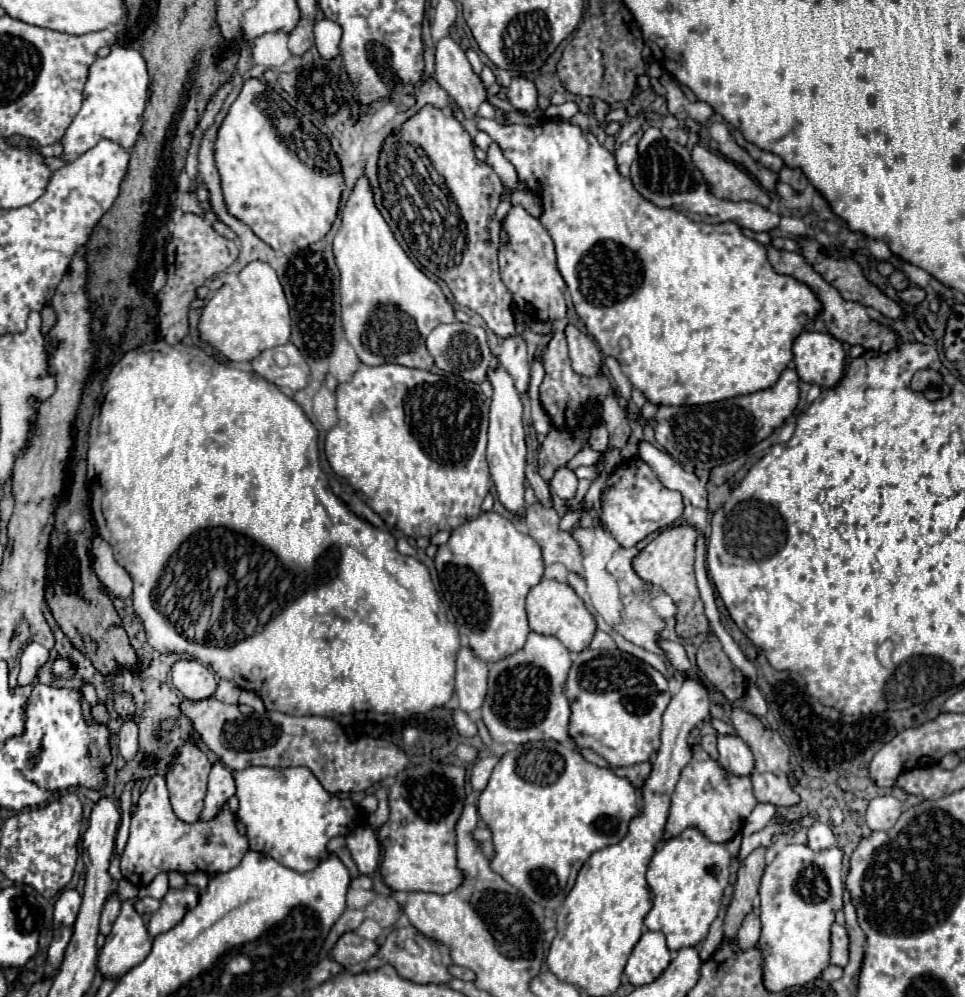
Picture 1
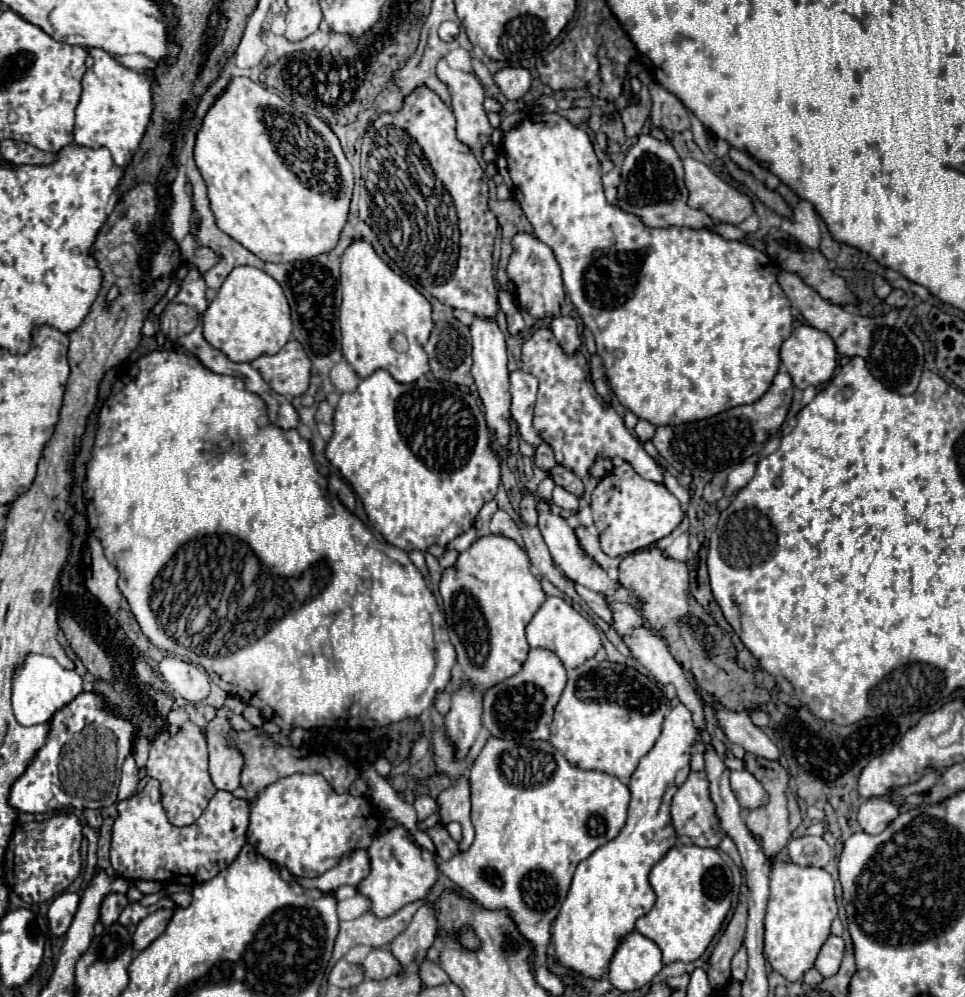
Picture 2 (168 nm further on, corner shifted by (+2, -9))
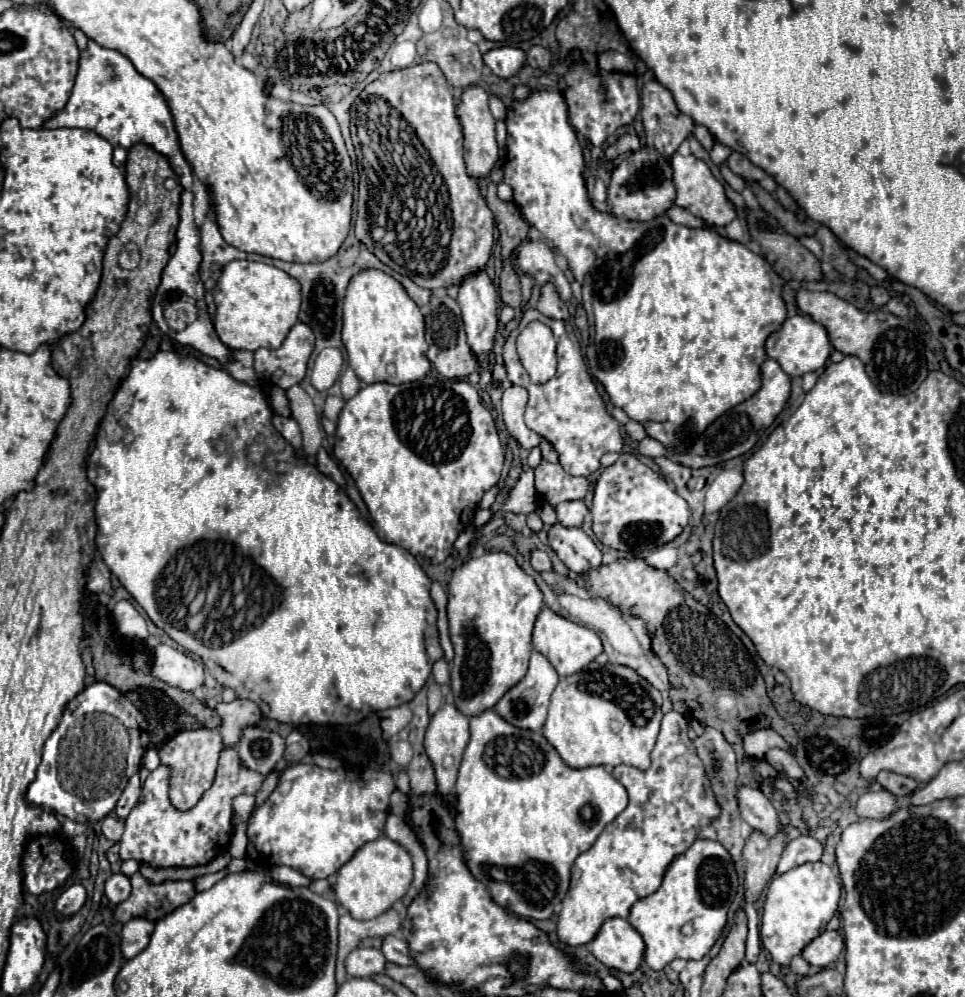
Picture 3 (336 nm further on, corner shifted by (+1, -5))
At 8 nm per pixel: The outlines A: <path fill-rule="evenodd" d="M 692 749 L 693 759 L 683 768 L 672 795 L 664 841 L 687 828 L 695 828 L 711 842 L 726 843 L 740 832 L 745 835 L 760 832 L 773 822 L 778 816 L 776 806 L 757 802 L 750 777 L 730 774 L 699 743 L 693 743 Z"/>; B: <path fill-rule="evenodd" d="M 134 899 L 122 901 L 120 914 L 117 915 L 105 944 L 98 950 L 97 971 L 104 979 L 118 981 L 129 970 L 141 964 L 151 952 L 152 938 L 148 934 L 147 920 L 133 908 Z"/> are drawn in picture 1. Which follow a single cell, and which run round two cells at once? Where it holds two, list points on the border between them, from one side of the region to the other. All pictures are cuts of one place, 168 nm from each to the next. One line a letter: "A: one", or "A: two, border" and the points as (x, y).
A: two, border (758, 803), (744, 819), (741, 831)
B: one

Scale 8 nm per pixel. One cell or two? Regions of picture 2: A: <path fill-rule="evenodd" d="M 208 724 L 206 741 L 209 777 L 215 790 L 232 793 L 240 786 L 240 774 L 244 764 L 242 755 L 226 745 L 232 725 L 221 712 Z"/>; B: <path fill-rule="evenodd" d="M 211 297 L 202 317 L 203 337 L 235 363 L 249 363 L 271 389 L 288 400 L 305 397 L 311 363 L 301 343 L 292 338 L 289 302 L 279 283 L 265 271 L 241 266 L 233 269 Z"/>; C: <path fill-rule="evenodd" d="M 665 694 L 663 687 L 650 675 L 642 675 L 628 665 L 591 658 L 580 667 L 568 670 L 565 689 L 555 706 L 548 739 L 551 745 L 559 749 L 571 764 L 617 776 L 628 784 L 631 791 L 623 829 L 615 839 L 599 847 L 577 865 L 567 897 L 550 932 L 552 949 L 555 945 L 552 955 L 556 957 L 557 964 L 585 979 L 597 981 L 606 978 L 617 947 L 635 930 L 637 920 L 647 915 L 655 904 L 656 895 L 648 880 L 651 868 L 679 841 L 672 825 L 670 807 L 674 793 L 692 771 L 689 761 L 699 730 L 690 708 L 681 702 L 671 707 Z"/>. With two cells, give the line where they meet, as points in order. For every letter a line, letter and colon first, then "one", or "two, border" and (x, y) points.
A: one
B: two, border (292, 338), (274, 354), (261, 354), (250, 364)
C: two, border (671, 707), (662, 720), (661, 728), (654, 744), (640, 759), (627, 782)

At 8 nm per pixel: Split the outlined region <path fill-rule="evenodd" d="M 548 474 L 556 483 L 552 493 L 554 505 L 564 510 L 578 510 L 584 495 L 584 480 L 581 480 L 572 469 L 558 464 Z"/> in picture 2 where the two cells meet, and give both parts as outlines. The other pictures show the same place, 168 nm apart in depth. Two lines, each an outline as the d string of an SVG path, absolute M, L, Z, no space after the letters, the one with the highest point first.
M557 464L548 474L555 481L556 486L567 489L567 491L575 494L580 499L584 495L584 480L581 480L572 469Z
M556 486L553 489L552 493L552 502L554 505L557 505L557 507L562 507L564 510L578 510L581 506L581 499L576 497L575 494L570 493L567 491L567 489L564 489L563 487Z

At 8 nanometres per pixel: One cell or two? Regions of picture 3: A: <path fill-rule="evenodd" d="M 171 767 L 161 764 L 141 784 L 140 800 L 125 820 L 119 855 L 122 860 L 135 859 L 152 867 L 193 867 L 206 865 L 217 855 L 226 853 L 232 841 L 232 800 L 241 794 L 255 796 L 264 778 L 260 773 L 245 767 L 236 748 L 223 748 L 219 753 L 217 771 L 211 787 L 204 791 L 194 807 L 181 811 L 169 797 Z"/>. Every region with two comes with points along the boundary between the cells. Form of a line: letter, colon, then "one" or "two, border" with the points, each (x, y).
A: one

